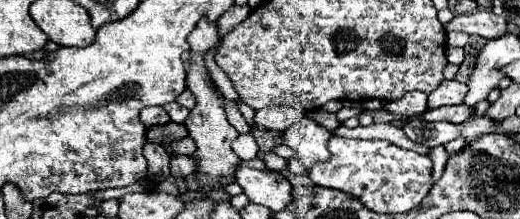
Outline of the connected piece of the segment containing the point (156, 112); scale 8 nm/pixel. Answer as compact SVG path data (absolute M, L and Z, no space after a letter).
M148 106L148 108L144 108L140 112L140 120L142 120L142 124L146 128L150 128L150 126L156 126L156 124L170 122L170 116L162 106Z

